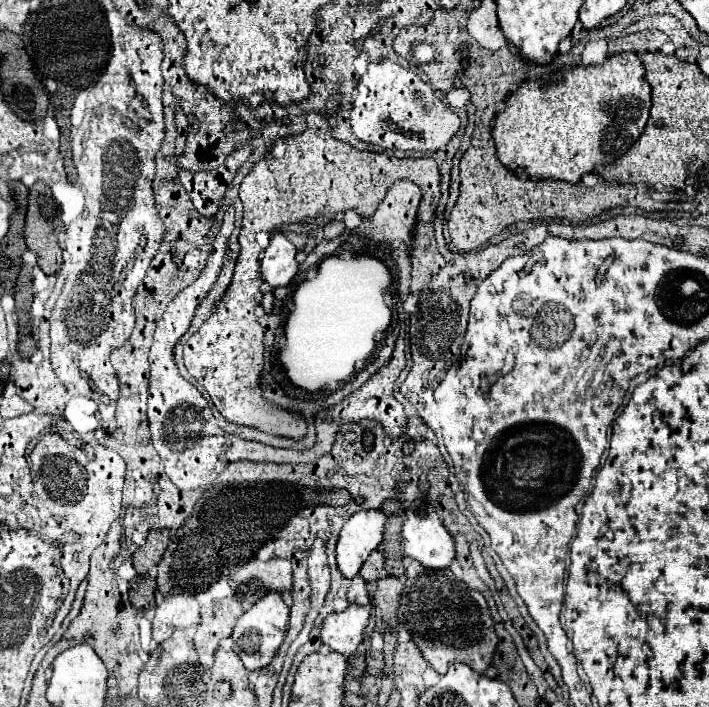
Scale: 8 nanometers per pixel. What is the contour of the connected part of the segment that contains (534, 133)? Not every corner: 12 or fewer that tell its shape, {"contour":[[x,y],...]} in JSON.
{"contour":[[636,52],[552,66],[492,128],[518,176],[578,182],[640,138]]}

